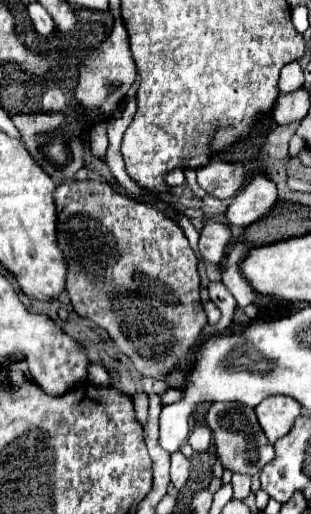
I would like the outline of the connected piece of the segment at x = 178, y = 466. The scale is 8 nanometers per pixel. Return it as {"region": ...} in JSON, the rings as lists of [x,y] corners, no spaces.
{"region":[[[174,452],[174,454],[170,456],[170,462],[172,462],[172,466],[170,466],[172,486],[180,490],[180,488],[186,484],[186,480],[188,480],[190,462],[188,462],[188,458],[186,458],[182,452]]]}

